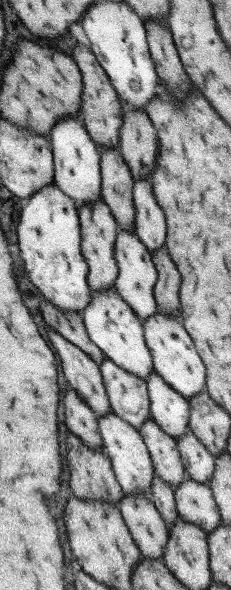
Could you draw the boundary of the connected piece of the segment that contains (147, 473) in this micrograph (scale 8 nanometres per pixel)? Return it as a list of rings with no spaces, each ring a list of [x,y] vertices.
[[[114,412],[98,416],[97,419],[106,456],[110,459],[116,480],[122,487],[123,493],[132,495],[144,492],[145,495],[153,483],[155,470],[141,434],[132,425],[116,416]]]

